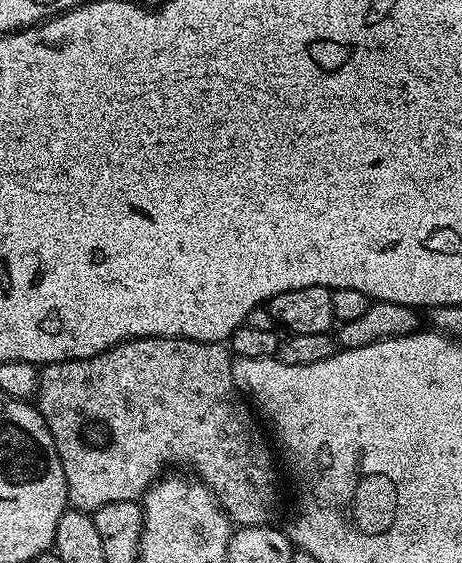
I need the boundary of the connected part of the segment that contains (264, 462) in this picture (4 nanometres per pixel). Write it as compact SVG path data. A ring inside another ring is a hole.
M133 337L130 341L120 341L119 344L112 345L110 349L101 351L92 357L76 361L54 361L51 365L42 366L39 369L37 408L53 435L53 443L57 447L61 467L65 471L70 508L94 514L96 509L105 507L105 503L139 501L143 494L164 476L163 468L166 465L179 465L184 461L192 469L190 472L214 493L215 500L218 501L220 509L226 513L228 521L239 527L274 522L275 508L279 505L279 481L275 478L275 457L271 454L271 449L267 446L262 431L259 430L260 422L257 420L256 414L249 408L241 390L235 386L231 370L232 360L233 357L228 346L218 341L190 341L184 337ZM90 425L103 425L104 431L107 432L107 445L95 445L99 441L99 433L95 429L90 429Z

